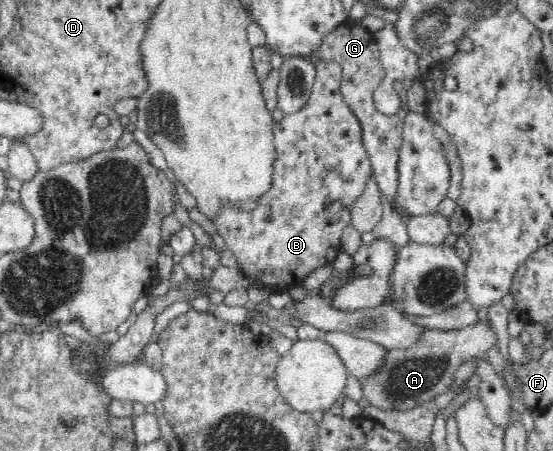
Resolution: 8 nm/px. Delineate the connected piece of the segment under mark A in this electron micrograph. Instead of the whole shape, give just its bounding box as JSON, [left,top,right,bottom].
[359,320,497,411]

